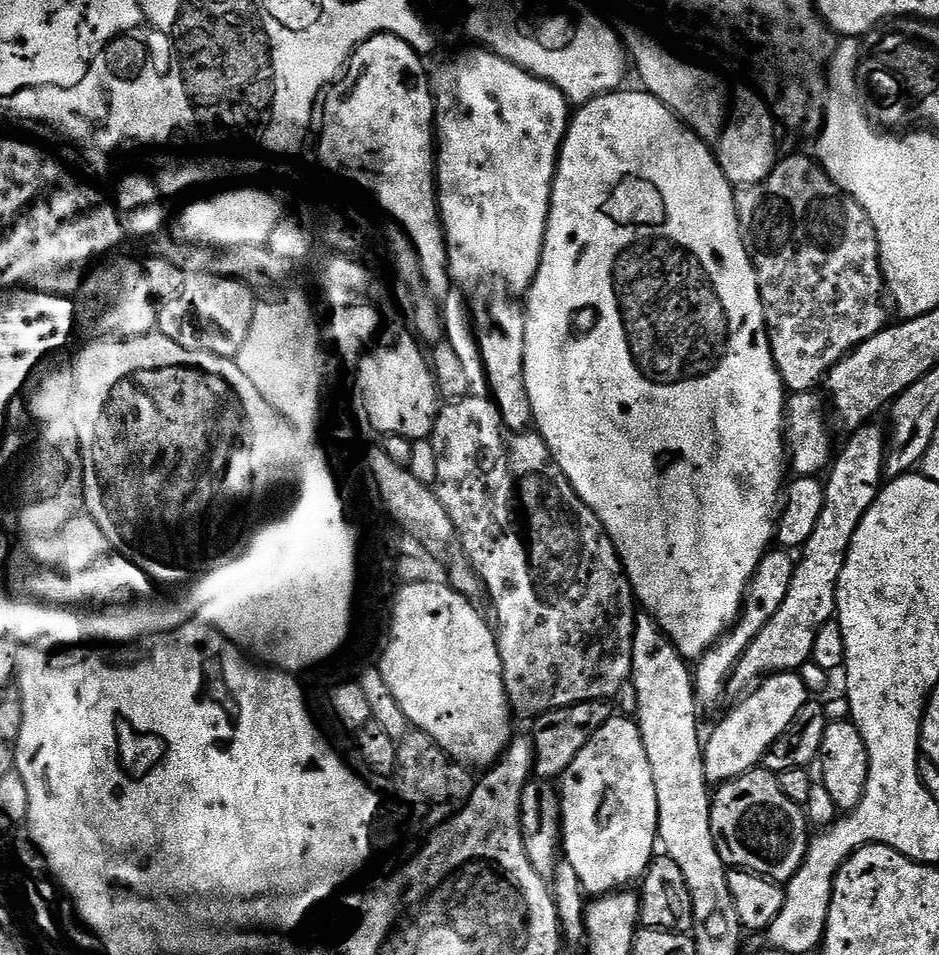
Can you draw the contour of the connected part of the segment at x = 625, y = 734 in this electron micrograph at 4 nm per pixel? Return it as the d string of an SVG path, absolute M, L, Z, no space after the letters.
M613 718L588 739L586 746L582 746L582 750L578 750L578 754L574 758L574 762L570 762L570 766L565 770L562 783L562 830L566 839L566 858L570 866L575 869L580 878L580 884L583 885L585 893L591 894L593 897L599 898L615 893L617 890L624 890L631 880L636 880L645 875L653 865L654 857L657 855L656 844L658 848L658 837L662 832L662 815L661 815L661 798L656 771L652 768L652 762L648 757L648 748L644 744L644 735L640 733L640 725L632 718Z

